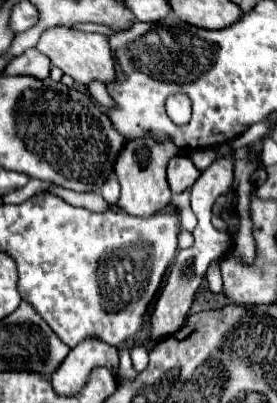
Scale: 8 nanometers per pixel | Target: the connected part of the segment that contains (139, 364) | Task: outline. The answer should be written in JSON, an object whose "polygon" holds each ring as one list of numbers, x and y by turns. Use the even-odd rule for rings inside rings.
{"polygon":[[134,347,131,349,131,360,137,372,143,371,149,362,148,351,145,347]]}

